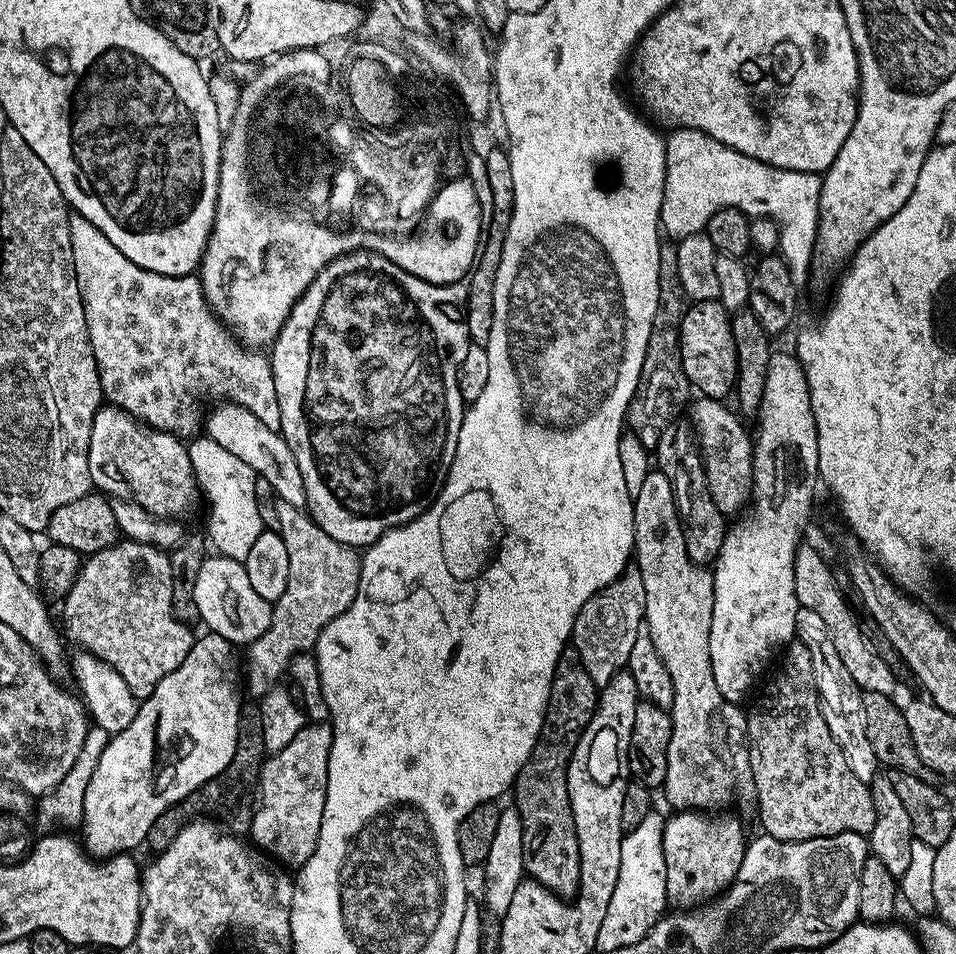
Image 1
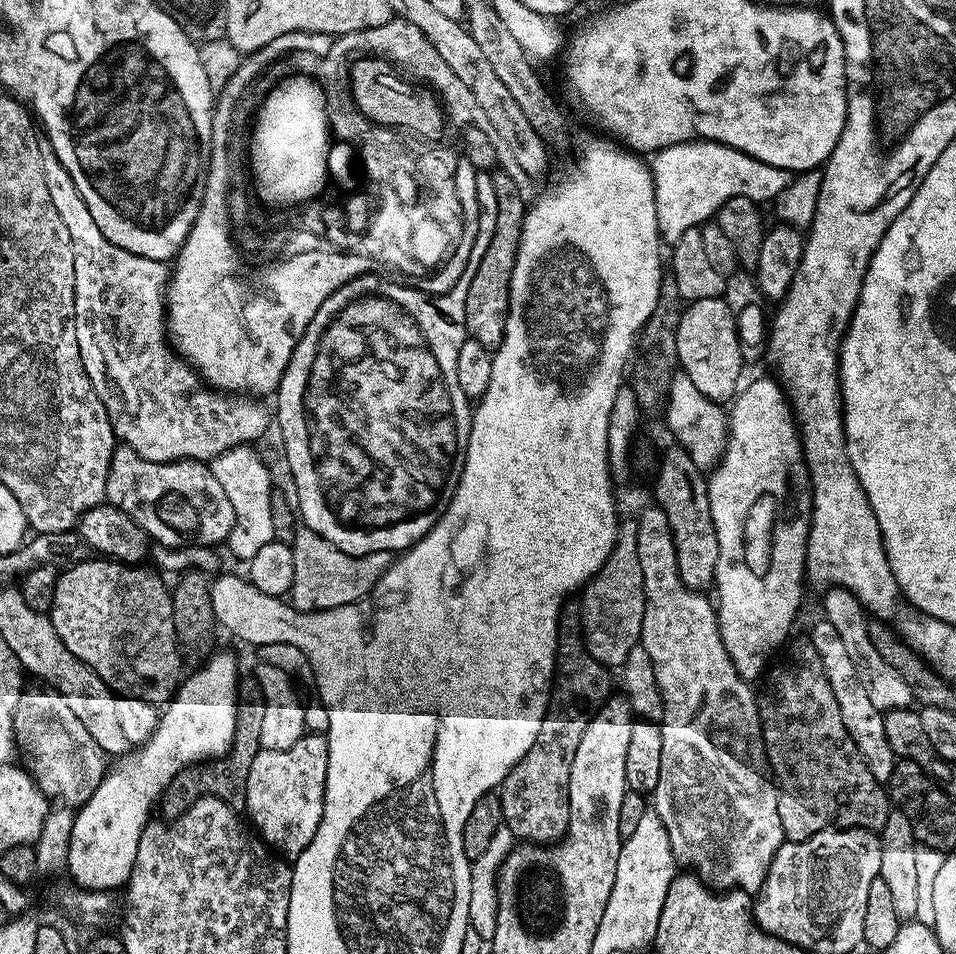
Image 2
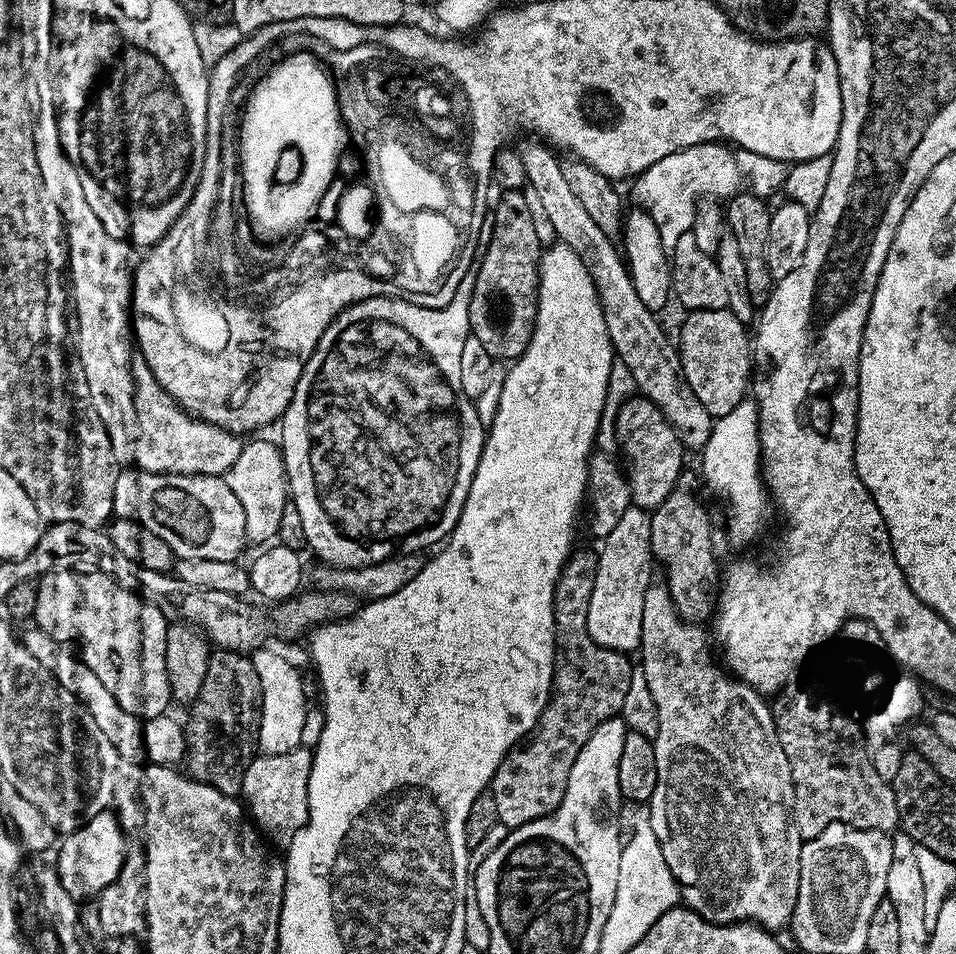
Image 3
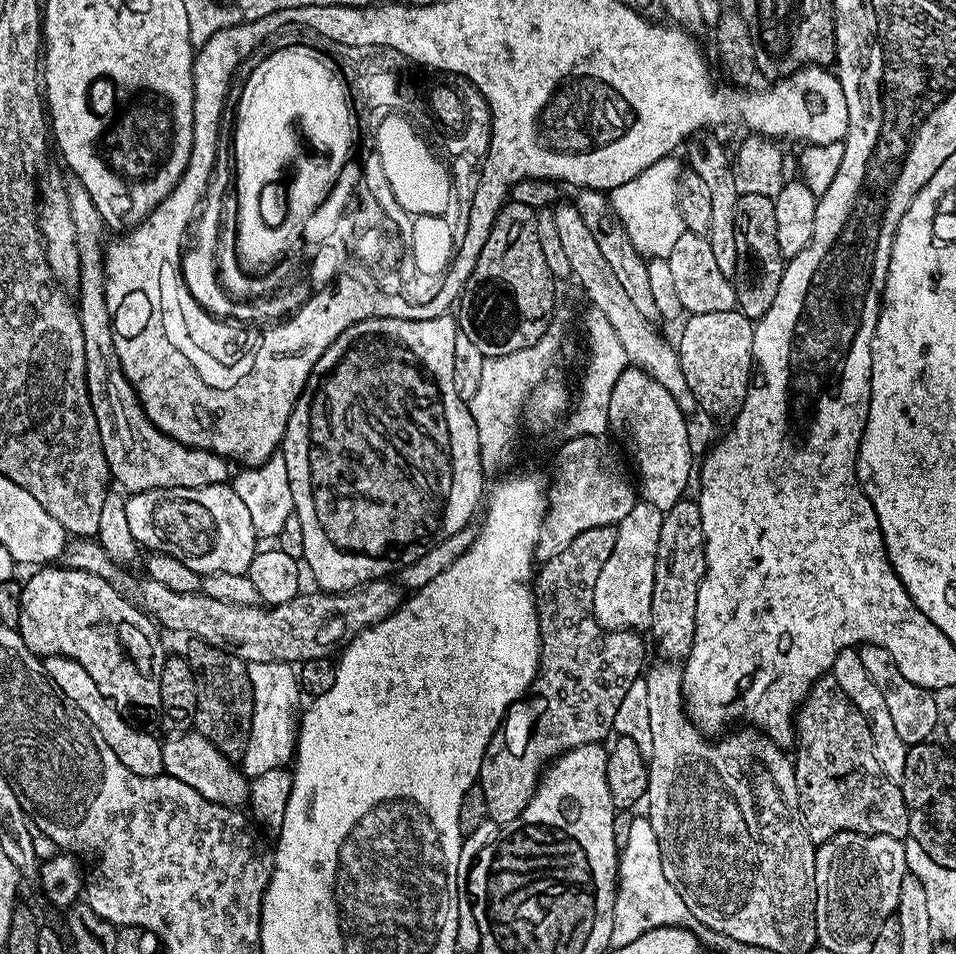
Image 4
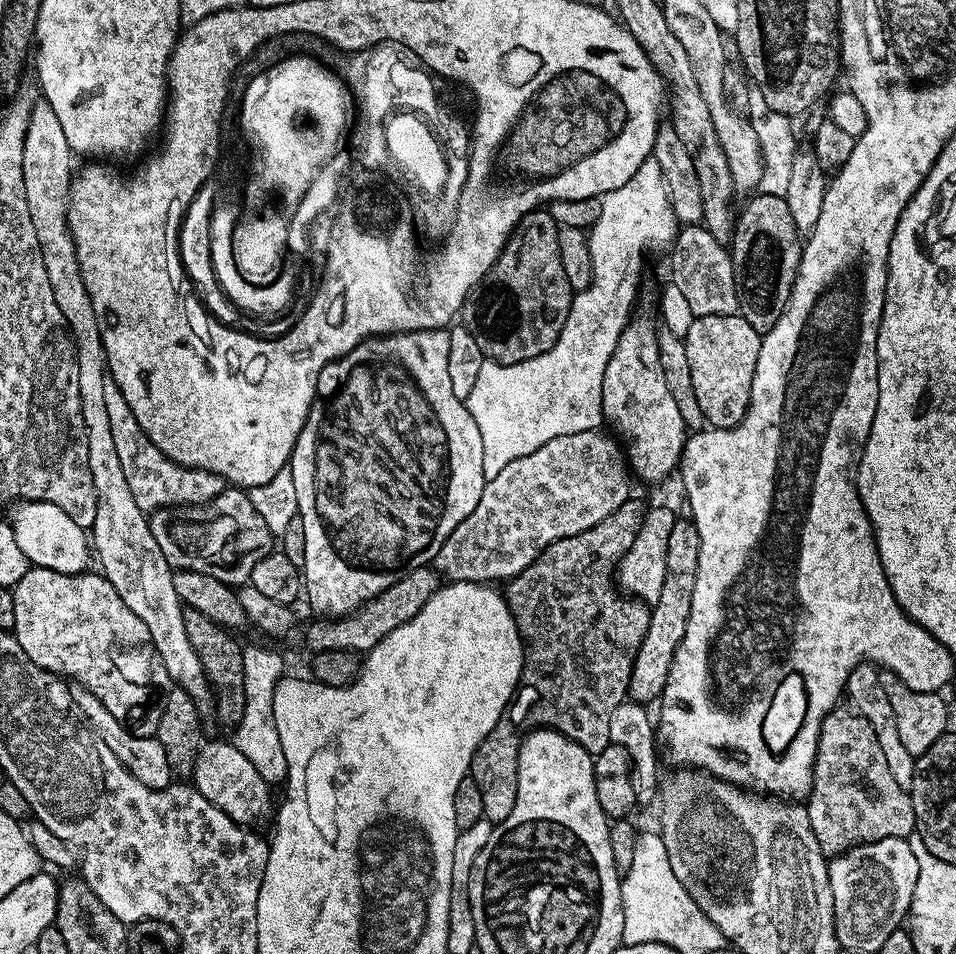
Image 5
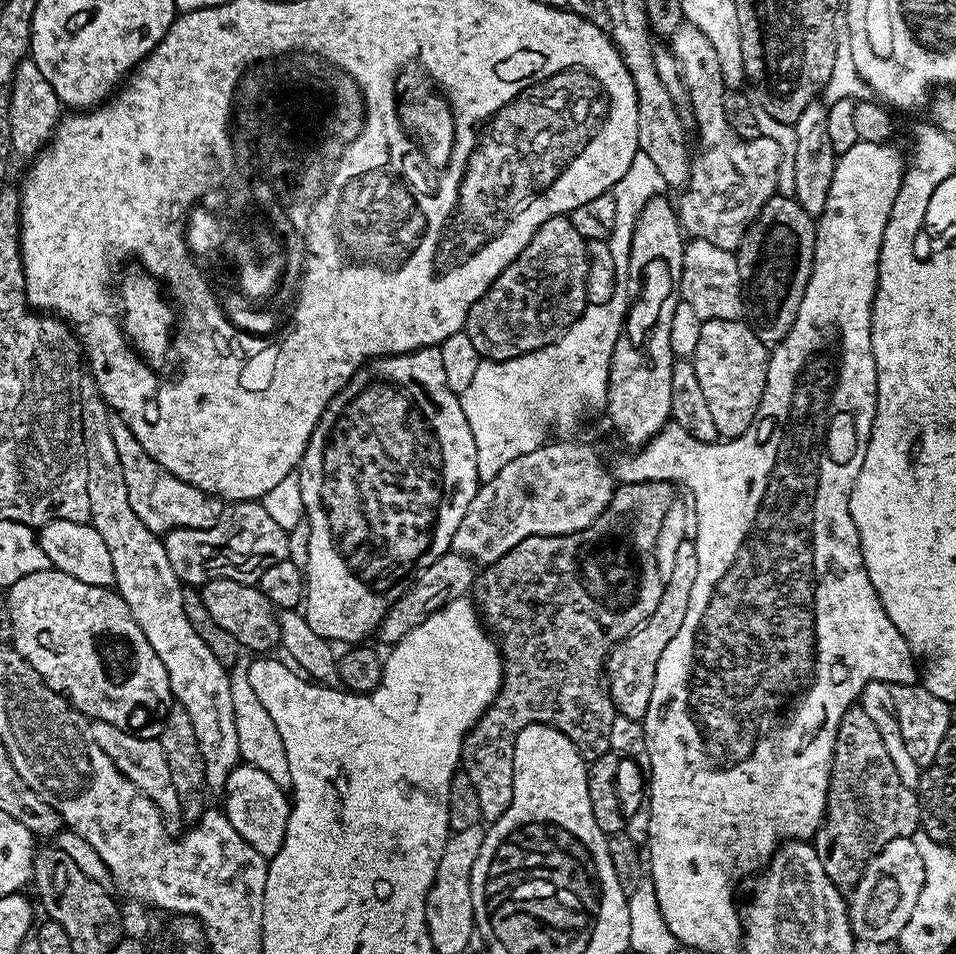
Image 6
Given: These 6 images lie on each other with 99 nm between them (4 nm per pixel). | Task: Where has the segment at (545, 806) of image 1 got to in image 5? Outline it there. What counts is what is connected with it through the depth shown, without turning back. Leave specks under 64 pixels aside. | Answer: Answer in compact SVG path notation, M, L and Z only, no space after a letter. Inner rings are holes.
M636 498L628 499L625 504L618 506L618 510L614 510L614 514L602 518L602 522L598 522L598 526L594 526L582 534L574 534L573 536L556 540L549 548L545 548L540 553L539 558L533 564L526 566L526 570L522 570L522 574L513 576L511 580L507 581L505 588L508 589L503 589L502 595L508 601L508 608L512 611L514 622L518 626L521 638L524 640L524 672L518 677L519 687L514 693L514 699L501 715L500 721L494 726L494 730L484 739L482 746L478 746L470 769L471 780L478 786L478 790L482 790L484 819L489 820L493 826L501 824L510 814L510 810L514 810L516 791L518 790L518 754L520 753L521 737L525 734L541 726L552 728L555 732L561 732L563 736L568 736L574 742L578 742L586 751L593 754L606 750L606 746L612 743L610 738L610 714L614 714L614 710L619 704L623 704L628 696L630 674L634 670L634 658L642 646L642 638L646 638L646 630L650 626L650 618L652 617L649 605L645 604L644 601L629 598L618 591L617 585L614 583L614 573L620 563L620 559L624 557L626 550L630 550L630 546L634 542L634 538L640 529L640 524L644 520L645 511L645 505L640 505Z

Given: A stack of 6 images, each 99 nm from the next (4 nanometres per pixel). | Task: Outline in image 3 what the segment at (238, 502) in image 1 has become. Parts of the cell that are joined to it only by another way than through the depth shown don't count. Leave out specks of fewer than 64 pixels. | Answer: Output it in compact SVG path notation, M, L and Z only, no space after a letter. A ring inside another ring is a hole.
M252 438L245 443L242 454L238 454L238 462L230 466L226 479L230 490L234 490L234 498L242 502L242 514L246 514L247 543L264 546L276 540L278 522L282 519L282 510L290 503L290 493L281 449L273 441L272 445L268 440L256 439L260 438Z

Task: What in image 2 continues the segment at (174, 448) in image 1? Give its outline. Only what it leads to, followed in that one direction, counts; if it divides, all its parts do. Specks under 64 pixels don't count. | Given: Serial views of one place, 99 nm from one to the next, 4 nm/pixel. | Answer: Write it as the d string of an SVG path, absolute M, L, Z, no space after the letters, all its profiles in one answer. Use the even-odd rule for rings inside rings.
M117 447L112 454L110 470L108 471L106 500L107 503L112 504L115 508L122 509L155 543L165 544L165 546L170 548L190 547L192 545L211 548L213 546L219 546L218 544L223 545L227 541L230 530L234 526L234 506L230 506L230 498L226 498L226 490L222 490L218 478L214 478L211 467L207 463L199 460L172 460L168 464L159 464L158 462L150 462L146 458L142 458L133 448Z

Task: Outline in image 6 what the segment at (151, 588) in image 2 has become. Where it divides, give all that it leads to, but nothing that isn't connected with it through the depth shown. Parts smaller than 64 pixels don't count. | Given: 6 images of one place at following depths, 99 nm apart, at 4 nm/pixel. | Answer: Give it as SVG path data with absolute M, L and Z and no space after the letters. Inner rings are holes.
M50 566L46 570L26 574L26 578L18 578L18 582L14 582L8 587L6 595L10 606L10 622L12 623L11 647L15 648L18 654L22 654L22 658L26 658L26 662L30 662L30 666L34 666L34 670L38 670L41 678L54 691L68 699L82 715L88 717L89 721L110 722L110 726L118 726L122 730L132 732L135 736L141 736L147 740L159 737L161 725L167 718L169 707L174 700L172 687L168 681L166 666L162 666L162 658L158 658L158 654L154 654L154 646L150 646L150 642L146 642L146 634L142 634L134 614L130 614L130 606L126 606L126 602L119 592L111 587L103 588L102 586L87 584Z

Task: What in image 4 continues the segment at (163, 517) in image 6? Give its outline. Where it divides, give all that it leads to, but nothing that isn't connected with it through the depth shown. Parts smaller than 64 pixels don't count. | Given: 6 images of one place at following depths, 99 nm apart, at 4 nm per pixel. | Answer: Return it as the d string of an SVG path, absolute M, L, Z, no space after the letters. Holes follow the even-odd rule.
M72 178L67 181L66 184L68 190L68 197L70 198L70 214L74 218L74 230L76 231L76 241L78 242L78 254L80 255L80 287L78 289L78 313L80 316L80 325L84 331L84 349L86 350L86 378L88 380L88 397L92 403L92 409L94 410L94 418L98 422L98 434L102 438L102 450L106 454L106 462L108 463L108 470L113 481L116 480L125 488L125 493L131 494L134 492L145 492L146 490L154 490L155 488L201 488L202 486L214 486L215 484L227 484L230 480L230 472L228 476L228 467L230 467L229 461L225 457L214 454L213 452L207 452L201 448L191 448L185 444L180 444L174 438L170 438L162 430L158 430L158 426L154 426L154 422L150 422L150 418L144 413L144 408L140 405L140 399L136 396L135 390L132 388L132 384L126 378L126 374L122 370L122 366L118 362L118 354L114 350L114 338L112 337L112 319L110 314L106 310L106 298L104 297L104 252L102 251L102 244L100 248L99 240L100 235L106 232L106 225L104 220L98 214L98 210L94 206L94 202L90 198L90 194L86 190L86 186L80 183L79 180Z

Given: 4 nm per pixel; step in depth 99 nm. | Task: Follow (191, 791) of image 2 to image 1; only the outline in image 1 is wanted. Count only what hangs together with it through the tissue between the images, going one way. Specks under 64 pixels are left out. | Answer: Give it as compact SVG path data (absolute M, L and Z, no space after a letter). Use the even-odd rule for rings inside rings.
M245 703L240 710L240 733L234 758L230 758L230 766L226 766L226 770L222 770L222 774L218 774L213 780L207 780L197 792L191 792L185 800L179 800L174 807L167 808L156 819L154 826L150 826L146 841L147 847L153 848L153 853L159 854L171 848L177 834L197 818L215 818L233 834L244 834L249 831L258 807L260 770L264 765L266 753L259 703L248 703Z

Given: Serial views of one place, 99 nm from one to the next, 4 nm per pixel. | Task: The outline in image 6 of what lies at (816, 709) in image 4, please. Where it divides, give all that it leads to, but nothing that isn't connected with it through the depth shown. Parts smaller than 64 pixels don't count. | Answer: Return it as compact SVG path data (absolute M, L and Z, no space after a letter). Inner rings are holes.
M853 706L846 710L840 723L836 739L836 755L832 757L832 779L828 782L828 811L824 823L814 837L814 847L830 882L834 882L841 890L855 888L864 867L873 860L886 842L894 838L913 836L920 828L919 795L902 778L898 778L898 770L894 770L894 762L890 762L890 754L886 754L886 746L882 742L882 734L878 734L878 726L867 716L866 710Z

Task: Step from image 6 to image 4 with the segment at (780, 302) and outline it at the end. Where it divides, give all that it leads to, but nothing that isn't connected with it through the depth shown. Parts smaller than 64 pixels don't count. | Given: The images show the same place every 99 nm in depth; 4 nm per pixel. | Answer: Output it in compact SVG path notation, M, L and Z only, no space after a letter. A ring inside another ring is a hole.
M740 194L738 210L734 210L734 242L738 249L736 285L736 308L747 320L757 321L774 303L786 258L778 248L778 234L774 220L775 199L757 194Z

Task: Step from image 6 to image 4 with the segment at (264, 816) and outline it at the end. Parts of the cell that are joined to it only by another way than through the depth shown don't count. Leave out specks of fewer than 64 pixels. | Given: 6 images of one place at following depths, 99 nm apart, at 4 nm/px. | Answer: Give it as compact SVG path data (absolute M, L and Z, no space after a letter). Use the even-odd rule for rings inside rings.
M196 731L173 733L162 743L163 773L190 786L202 798L228 807L245 807L249 803L249 779L224 752Z

